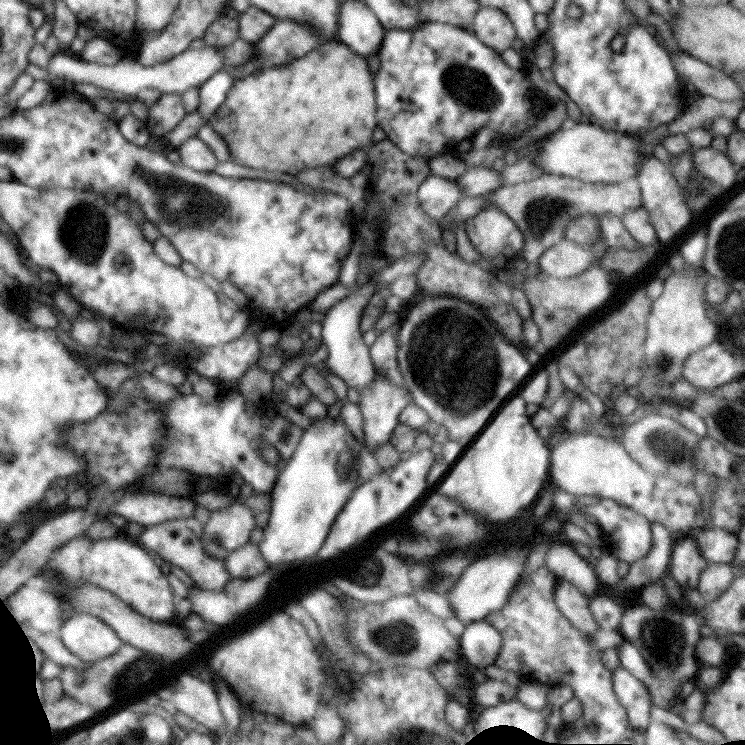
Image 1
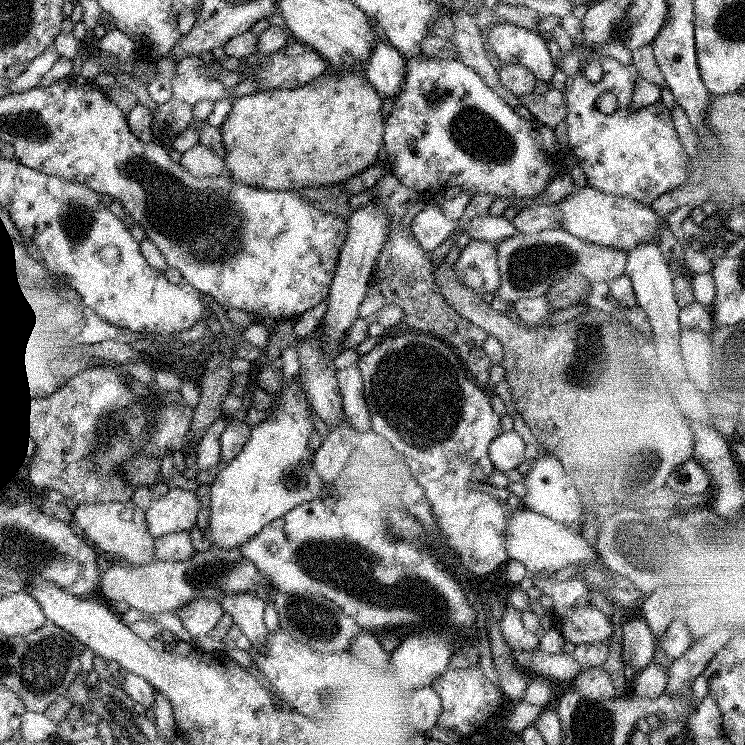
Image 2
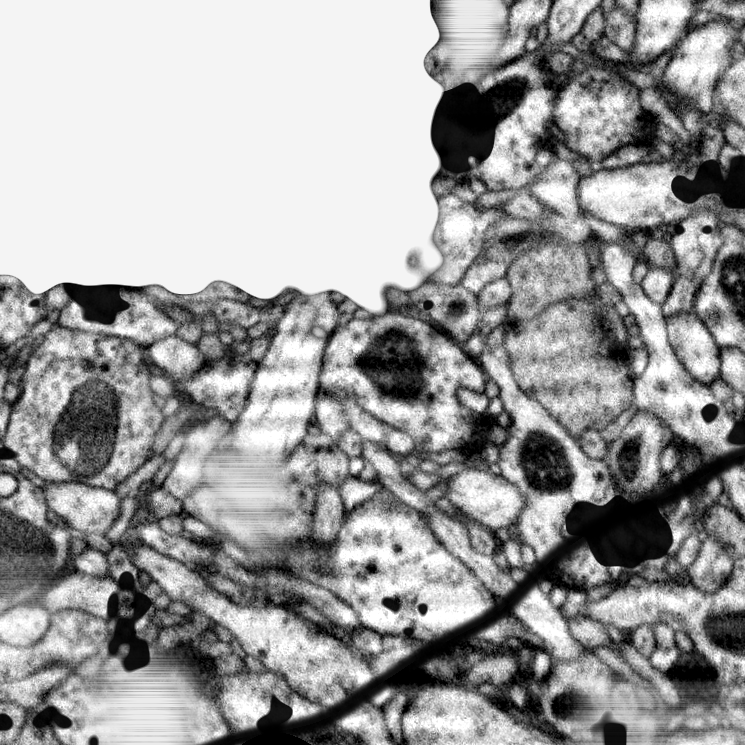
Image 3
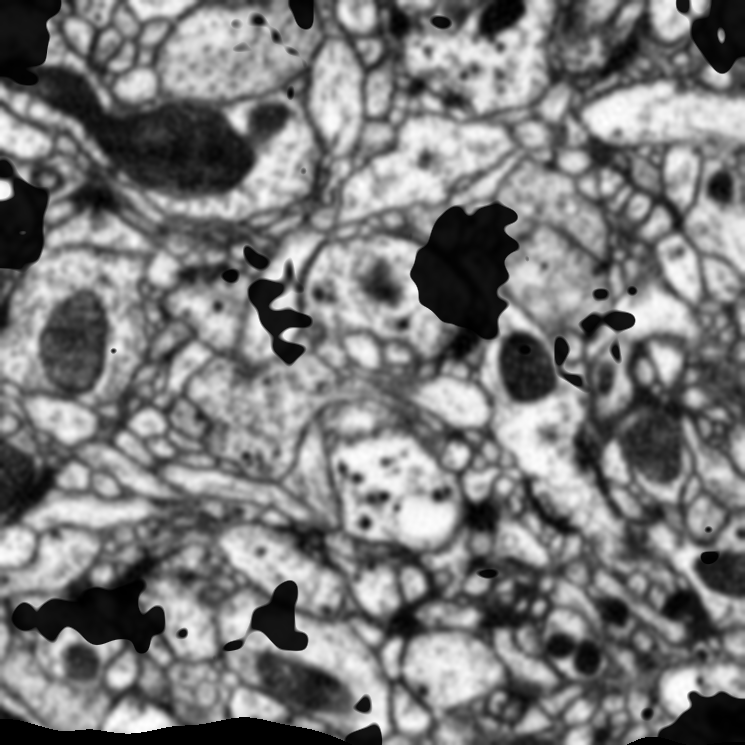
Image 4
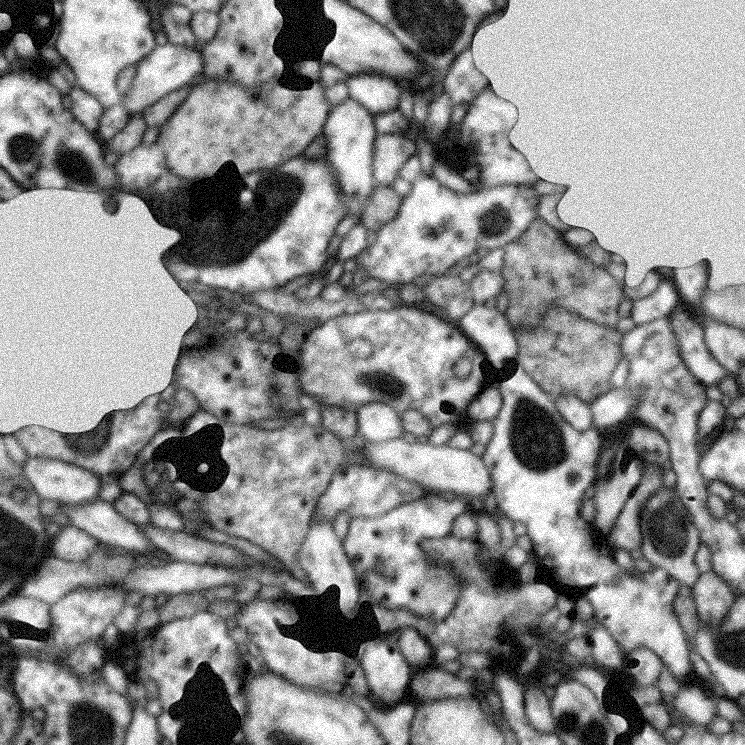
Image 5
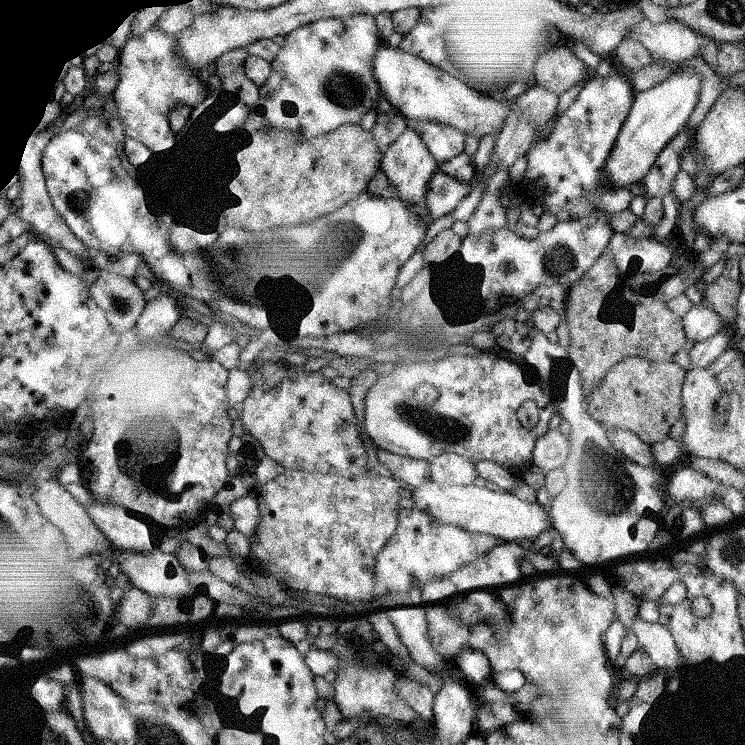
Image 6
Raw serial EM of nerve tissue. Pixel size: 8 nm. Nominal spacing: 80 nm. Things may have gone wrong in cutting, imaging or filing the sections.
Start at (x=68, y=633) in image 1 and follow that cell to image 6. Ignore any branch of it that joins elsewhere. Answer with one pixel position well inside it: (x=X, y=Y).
(x=273, y=692)

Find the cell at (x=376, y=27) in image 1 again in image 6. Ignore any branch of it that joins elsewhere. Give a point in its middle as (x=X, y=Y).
(x=445, y=142)

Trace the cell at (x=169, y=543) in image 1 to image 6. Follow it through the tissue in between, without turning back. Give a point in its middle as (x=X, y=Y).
(x=127, y=532)

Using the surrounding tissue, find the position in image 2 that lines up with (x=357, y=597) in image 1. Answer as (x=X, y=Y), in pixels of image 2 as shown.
(x=310, y=654)

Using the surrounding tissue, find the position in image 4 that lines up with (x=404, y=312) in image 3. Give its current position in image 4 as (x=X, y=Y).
(x=390, y=231)

